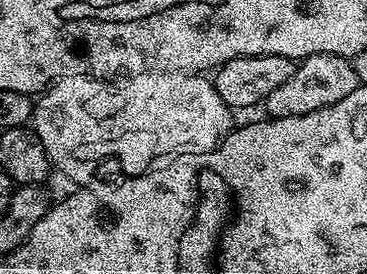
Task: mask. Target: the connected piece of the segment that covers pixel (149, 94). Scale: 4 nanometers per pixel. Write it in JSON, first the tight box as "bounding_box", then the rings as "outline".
{"bounding_box":[31,73,234,187],"outline":[[[138,73],[128,79],[98,79],[71,75],[53,82],[36,98],[31,128],[39,135],[54,170],[62,169],[81,187],[94,184],[101,161],[114,161],[125,177],[148,173],[175,157],[186,153],[206,153],[221,144],[221,138],[234,128],[234,114],[229,105],[219,99],[212,80],[196,73]]]}

